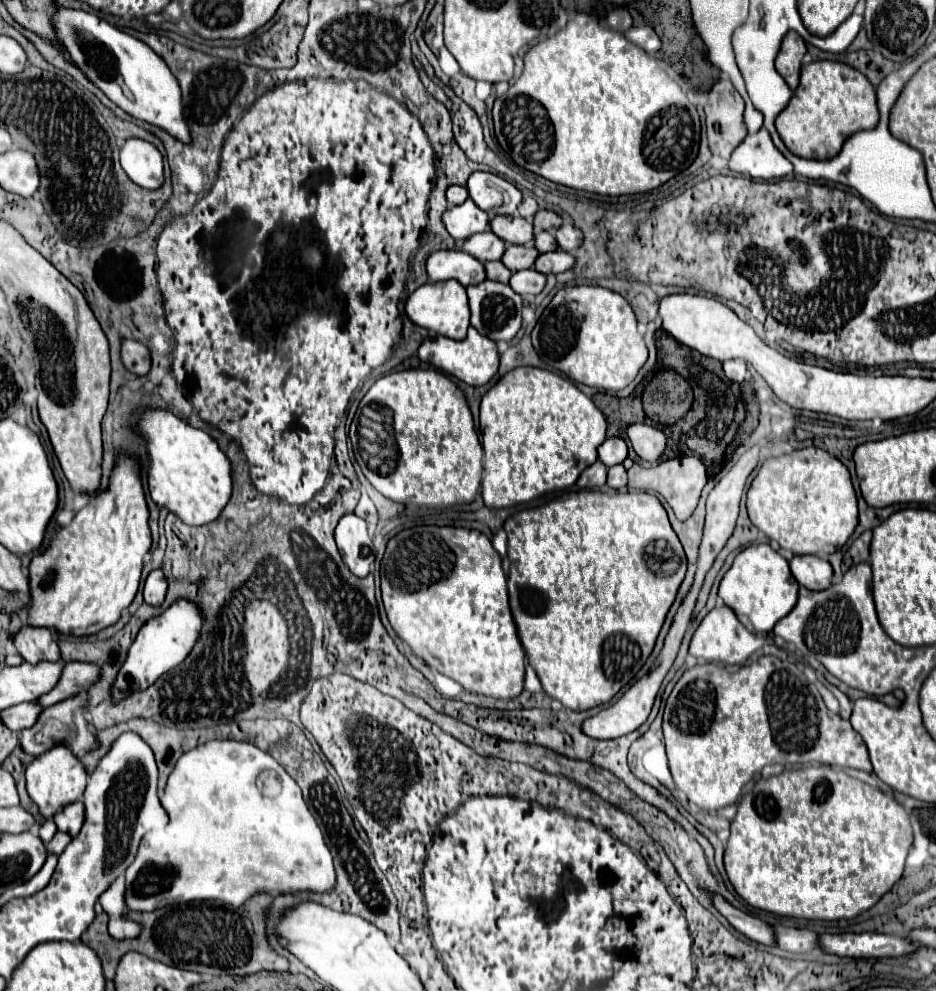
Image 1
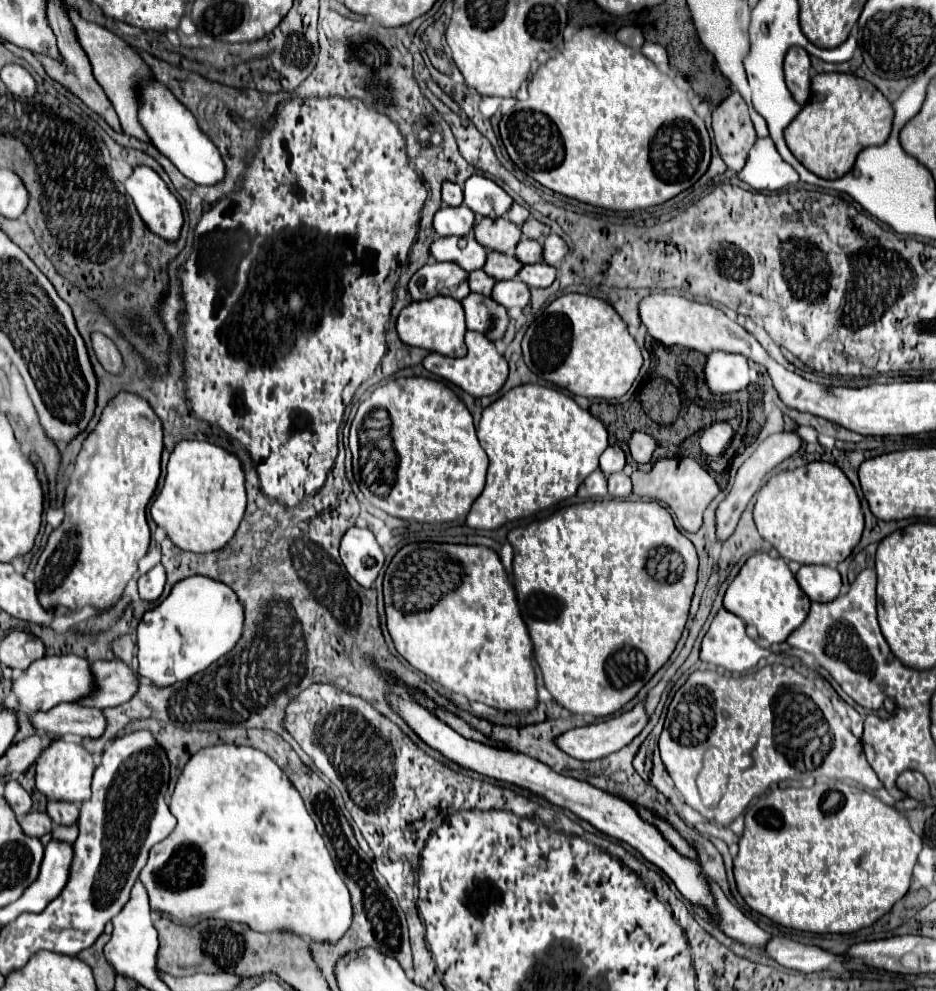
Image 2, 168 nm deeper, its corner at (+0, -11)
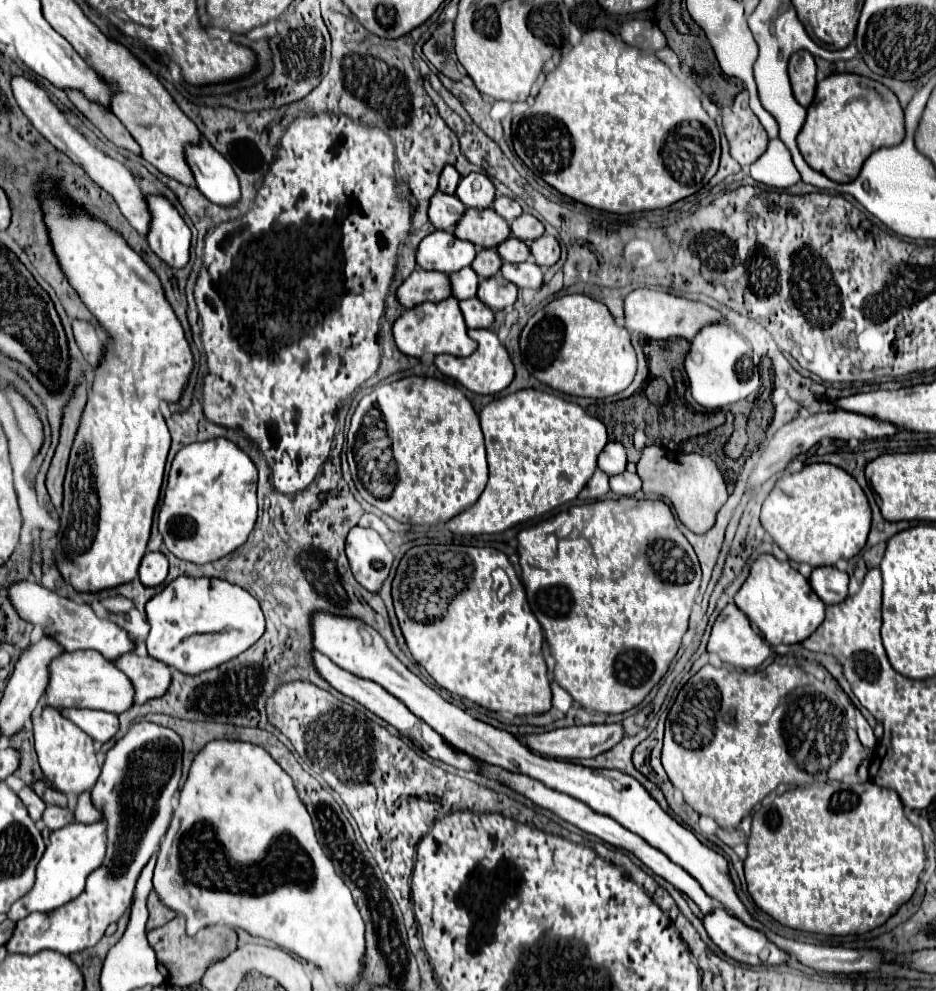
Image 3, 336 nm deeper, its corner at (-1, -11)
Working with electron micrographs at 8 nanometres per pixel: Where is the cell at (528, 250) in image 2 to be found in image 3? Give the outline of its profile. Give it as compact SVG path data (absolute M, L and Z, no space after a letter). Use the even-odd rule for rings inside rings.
M510 236L510 240L504 240L498 246L498 254L502 262L524 262L530 258L530 248L522 240Z

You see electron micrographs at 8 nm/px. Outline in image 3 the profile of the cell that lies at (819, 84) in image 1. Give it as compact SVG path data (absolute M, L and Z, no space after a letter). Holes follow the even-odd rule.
M830 74L816 88L816 98L808 108L806 122L798 134L798 148L810 168L822 172L834 182L852 182L874 150L900 144L904 140L904 132L904 110L888 86L860 74Z

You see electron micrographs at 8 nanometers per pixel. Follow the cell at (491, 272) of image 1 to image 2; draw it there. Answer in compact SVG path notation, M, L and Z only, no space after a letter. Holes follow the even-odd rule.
M475 270L475 272L469 272L469 288L471 292L479 292L479 294L485 294L485 296L491 296L491 288L495 286L495 278L487 276L483 270Z

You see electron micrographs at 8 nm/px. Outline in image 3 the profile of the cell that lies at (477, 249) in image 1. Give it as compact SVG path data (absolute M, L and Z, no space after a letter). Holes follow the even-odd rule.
M436 230L428 234L416 252L416 264L422 270L436 270L444 274L458 272L472 264L476 258L474 244L458 240L454 234Z

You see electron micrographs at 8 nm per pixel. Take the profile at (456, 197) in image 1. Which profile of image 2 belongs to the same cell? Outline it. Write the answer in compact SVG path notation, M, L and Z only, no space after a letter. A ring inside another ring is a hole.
M453 182L443 184L443 204L445 206L461 206L463 204L463 190L459 184L453 184Z

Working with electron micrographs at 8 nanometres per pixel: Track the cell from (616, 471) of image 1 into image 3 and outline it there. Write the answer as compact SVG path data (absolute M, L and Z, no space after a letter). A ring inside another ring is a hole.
M618 474L618 476L610 476L610 490L618 496L632 496L634 492L638 492L642 486L638 474Z

